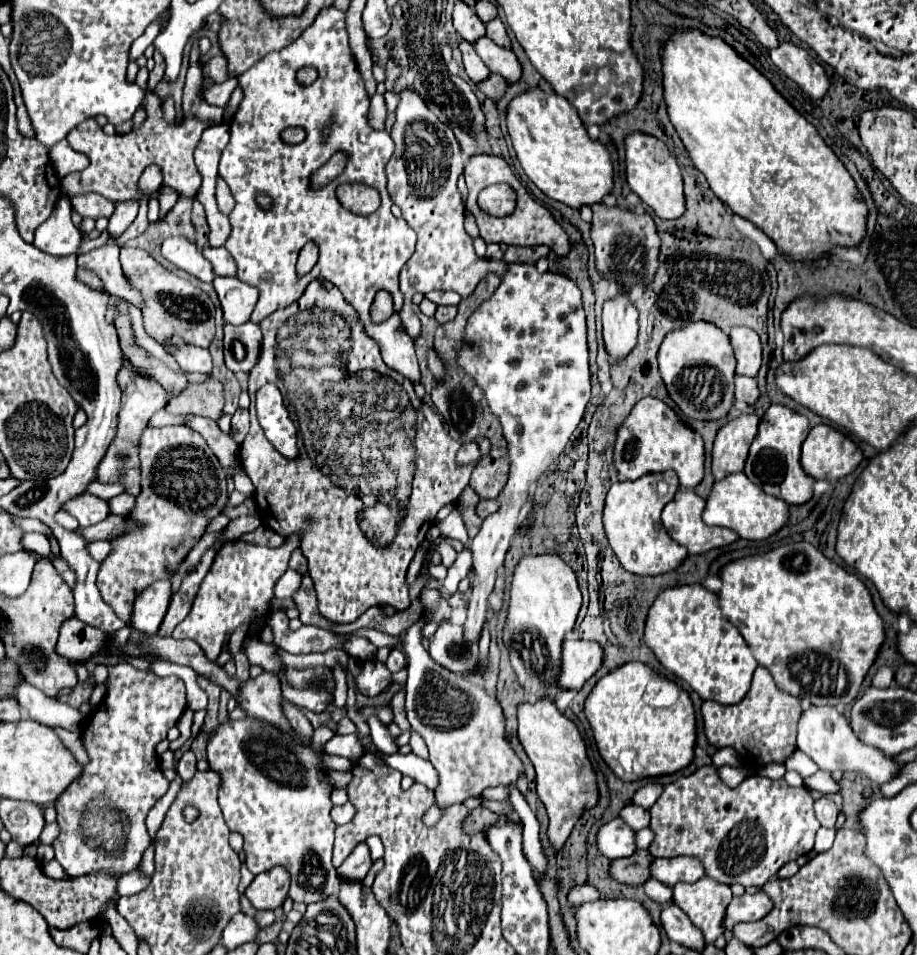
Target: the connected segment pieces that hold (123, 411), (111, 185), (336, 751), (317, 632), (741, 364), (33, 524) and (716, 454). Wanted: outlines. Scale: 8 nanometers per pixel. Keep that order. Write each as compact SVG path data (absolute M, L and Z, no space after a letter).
M121 369L117 375L117 385L123 393L121 397L121 407L119 407L119 425L117 425L117 435L113 437L105 457L97 465L97 481L101 483L119 483L125 487L125 493L135 495L141 485L139 485L139 457L137 457L137 445L139 445L139 435L145 429L149 417L163 409L167 403L165 391L157 381L143 379L133 375L129 369Z
M155 93L147 95L145 109L147 121L137 131L125 135L105 135L95 119L83 121L81 125L77 125L77 129L73 129L73 133L69 133L69 145L75 151L85 153L91 163L81 173L77 171L61 179L61 187L65 189L65 193L85 195L95 191L109 201L137 199L137 179L145 165L155 163L163 169L163 185L169 185L185 197L197 195L201 175L193 163L193 151L197 147L197 141L201 139L201 133L207 129L207 123L199 119L183 119L179 125L167 125L161 117L161 99Z
M353 733L353 735L335 735L331 741L327 741L325 751L331 753L331 755L349 757L351 761L357 761L365 755L365 749L363 749L357 733Z
M273 611L267 625L273 629L275 645L293 655L343 649L343 641L341 641L343 635L339 633L331 633L311 625L301 625L297 631L289 631L289 619L283 611Z
M733 327L729 331L729 339L737 359L737 375L753 377L761 367L759 335L749 327Z
M11 515L11 519L13 519L13 523L21 529L21 531L39 531L39 533L43 533L43 535L47 535L49 531L47 531L47 527L41 523L41 521L37 521L37 519L21 519L21 517L17 517L17 515Z
M743 413L719 429L711 459L711 473L715 479L743 471L749 445L757 435L757 425L759 417L755 413Z

